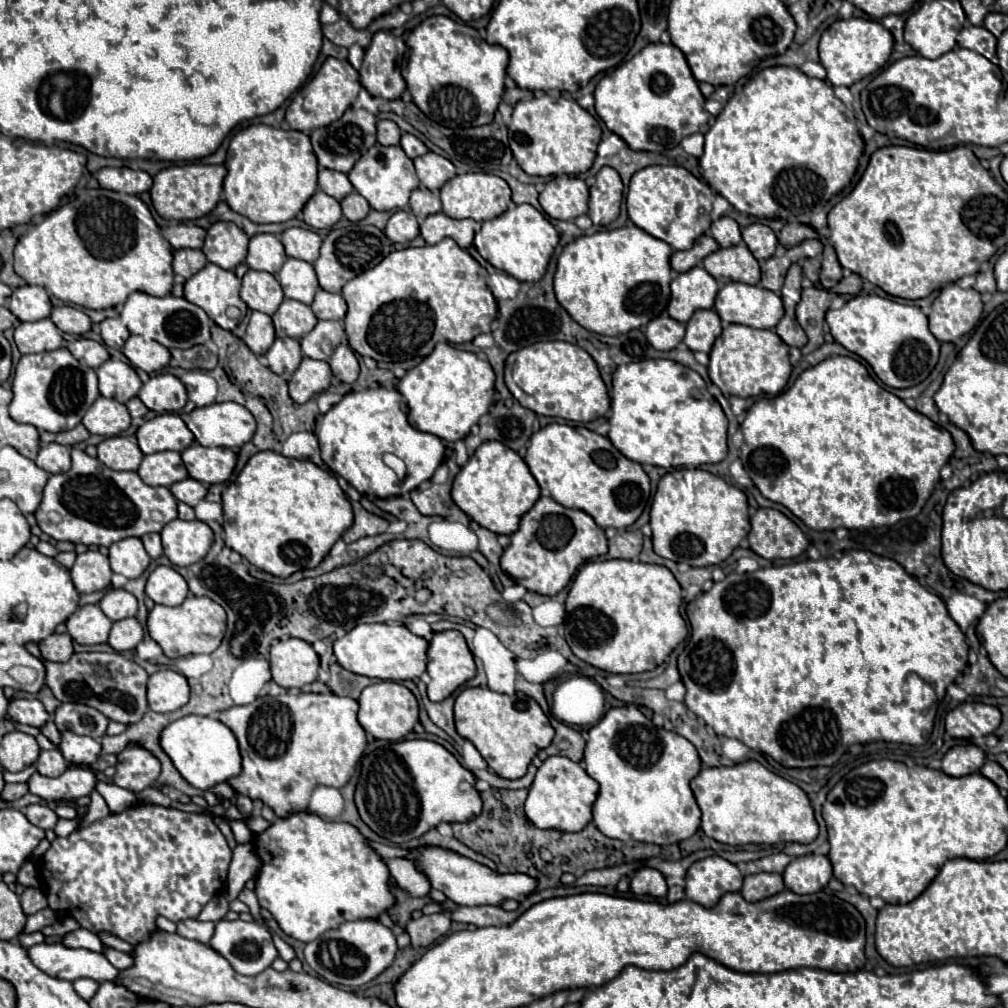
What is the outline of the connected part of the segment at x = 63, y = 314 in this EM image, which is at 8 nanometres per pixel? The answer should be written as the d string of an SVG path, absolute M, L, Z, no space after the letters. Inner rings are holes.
M64 305L64 307L54 307L52 313L50 313L50 319L54 321L54 325L64 331L64 333L70 333L70 335L82 335L90 329L92 321L86 313L82 313L80 309L76 307L70 307L70 305Z

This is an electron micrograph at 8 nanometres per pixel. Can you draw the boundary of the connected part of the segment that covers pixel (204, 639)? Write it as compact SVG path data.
M190 593L178 607L154 605L154 609L148 613L148 633L162 647L164 655L170 659L194 653L210 655L224 639L226 611L210 597L196 597Z

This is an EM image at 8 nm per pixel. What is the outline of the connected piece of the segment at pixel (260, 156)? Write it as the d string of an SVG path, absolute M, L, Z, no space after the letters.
M262 123L250 125L232 137L224 165L228 169L224 201L254 223L282 223L296 217L318 189L318 163L310 137L302 131L284 131Z

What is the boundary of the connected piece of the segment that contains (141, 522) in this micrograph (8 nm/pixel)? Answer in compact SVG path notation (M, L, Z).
M72 449L72 467L66 473L50 475L44 497L38 509L34 511L38 527L56 541L70 541L74 545L112 545L126 537L142 537L146 533L160 533L166 523L178 517L176 499L168 487L150 487L146 485L136 471L114 471L100 463L96 457L86 455L82 449Z

